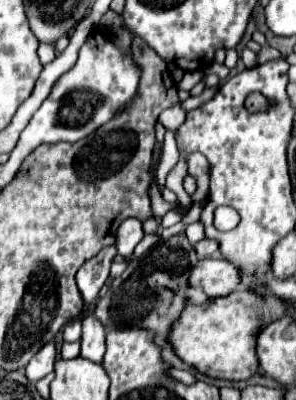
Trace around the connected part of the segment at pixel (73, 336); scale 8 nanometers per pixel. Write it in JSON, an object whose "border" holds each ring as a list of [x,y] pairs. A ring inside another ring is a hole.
{"border":[[[76,318],[76,320],[68,322],[62,332],[64,332],[64,340],[66,340],[66,342],[80,340],[80,336],[82,336],[82,318]]]}

